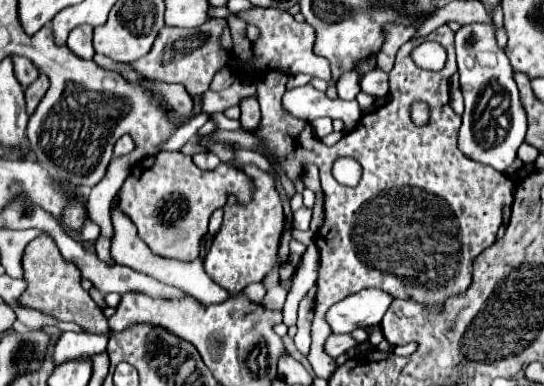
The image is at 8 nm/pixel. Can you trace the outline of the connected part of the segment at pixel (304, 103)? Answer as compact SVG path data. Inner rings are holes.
M311 85L289 89L283 95L283 109L297 119L305 119L307 123L319 117L343 119L347 131L351 131L361 118L356 100L329 99L325 93L317 91Z

